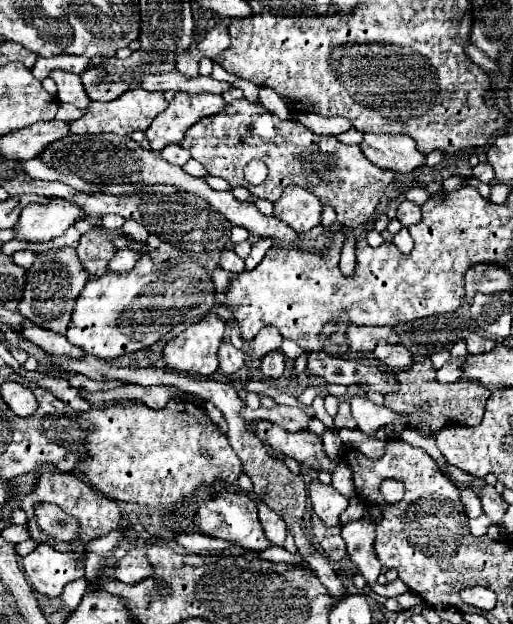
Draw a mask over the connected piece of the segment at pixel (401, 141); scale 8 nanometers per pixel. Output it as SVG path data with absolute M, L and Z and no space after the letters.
M365 135L363 153L371 163L397 173L409 173L427 159L425 153L419 153L415 139L407 135Z

